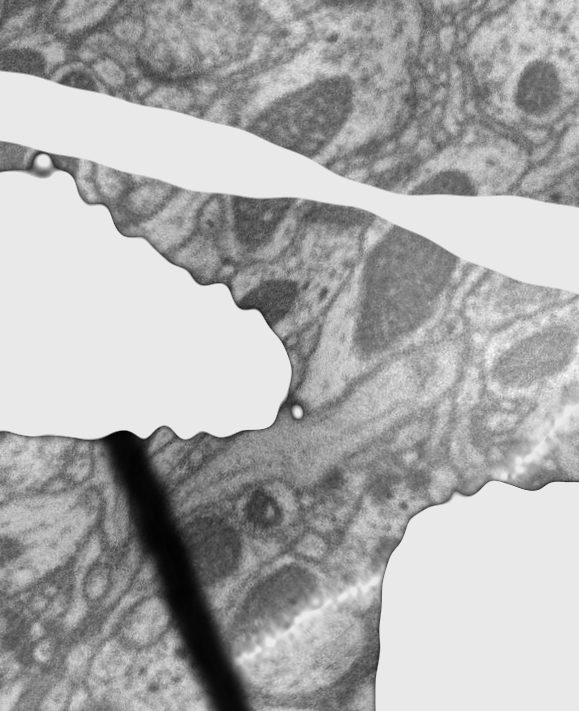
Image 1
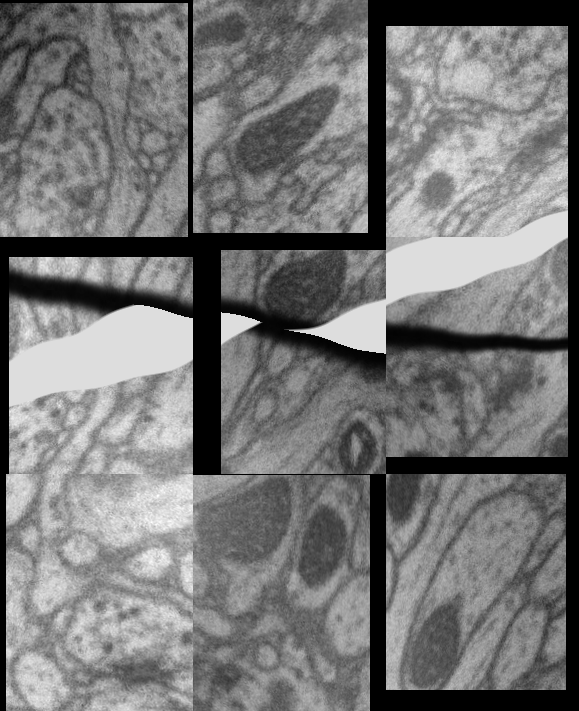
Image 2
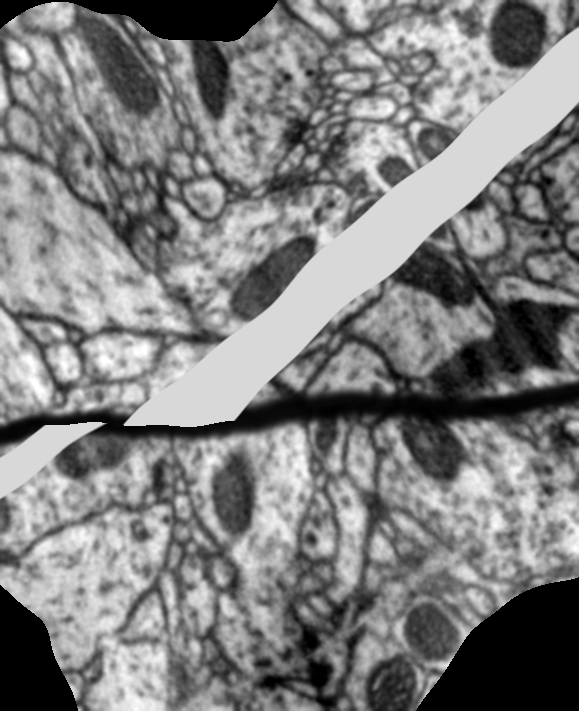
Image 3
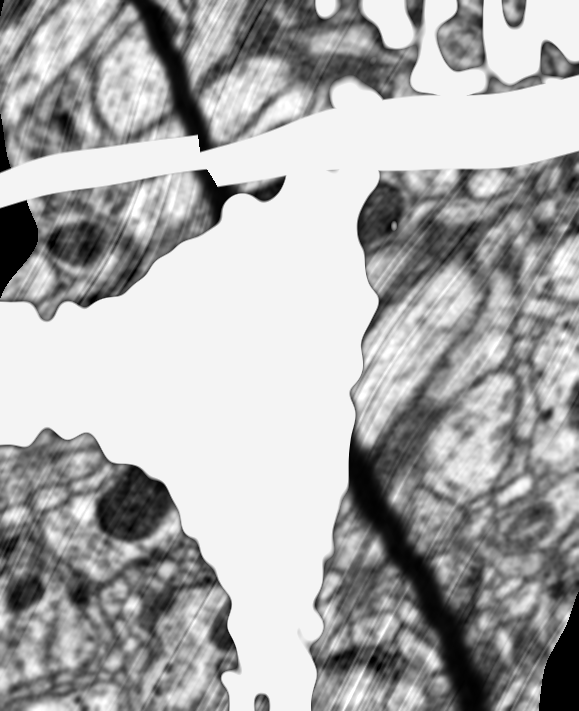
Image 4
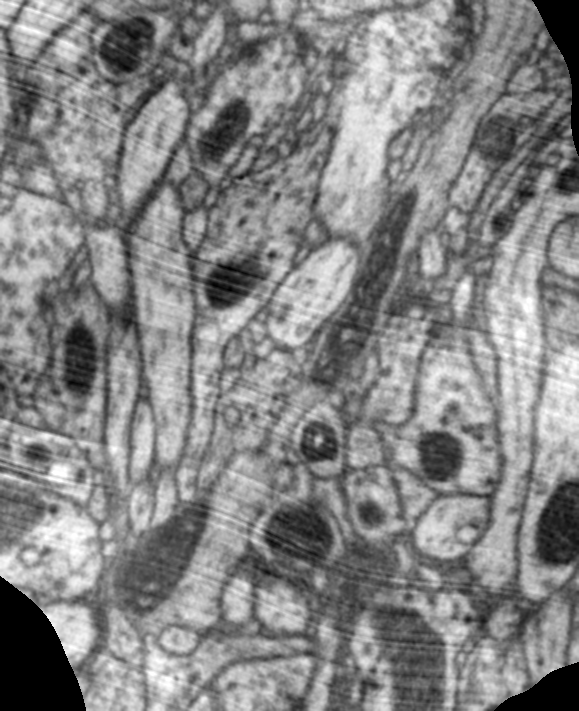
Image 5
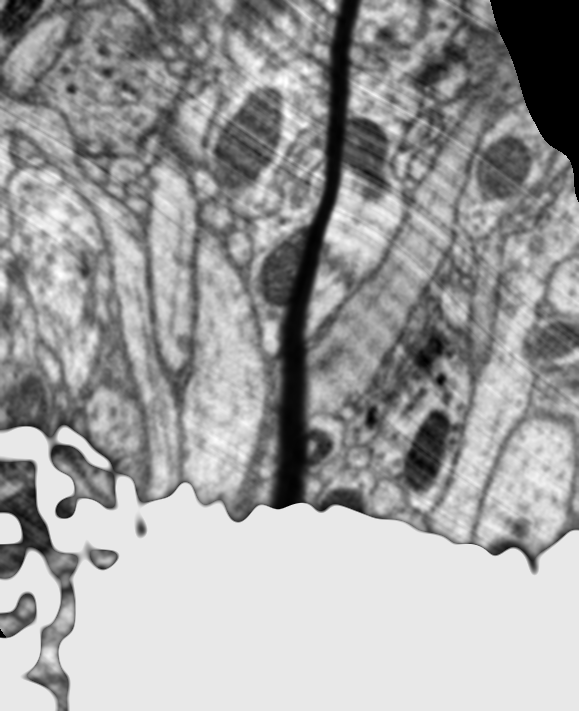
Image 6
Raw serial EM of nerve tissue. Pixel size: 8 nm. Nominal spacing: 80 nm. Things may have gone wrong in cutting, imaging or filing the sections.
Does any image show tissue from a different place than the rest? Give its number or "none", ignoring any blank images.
3

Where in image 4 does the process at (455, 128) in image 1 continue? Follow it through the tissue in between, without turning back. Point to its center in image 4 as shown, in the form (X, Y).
(109, 595)

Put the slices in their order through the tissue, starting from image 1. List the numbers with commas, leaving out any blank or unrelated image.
1, 4, 6, 2, 5

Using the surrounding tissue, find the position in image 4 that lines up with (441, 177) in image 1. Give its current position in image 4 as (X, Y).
(131, 533)

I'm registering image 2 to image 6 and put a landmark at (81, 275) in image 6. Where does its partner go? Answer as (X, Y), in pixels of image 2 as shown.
(71, 202)

